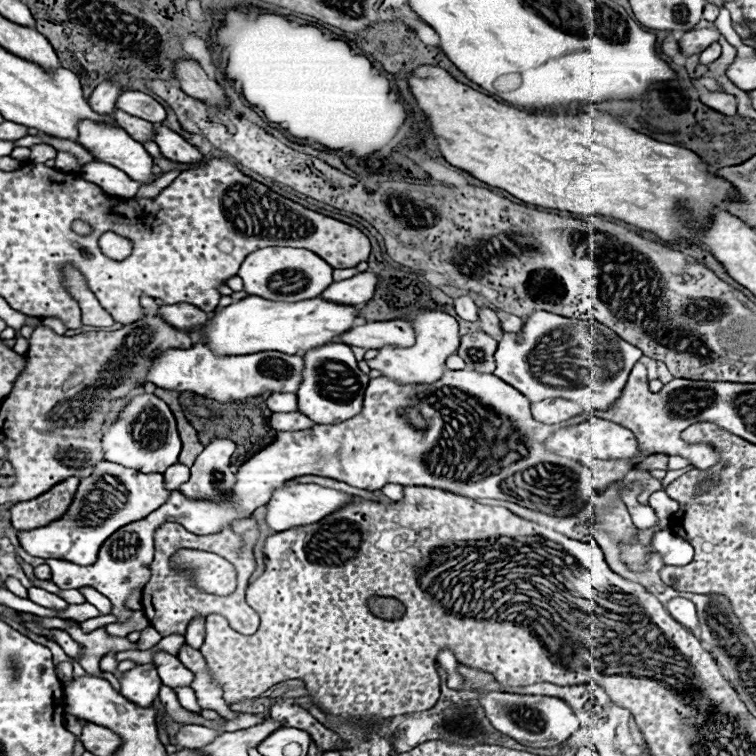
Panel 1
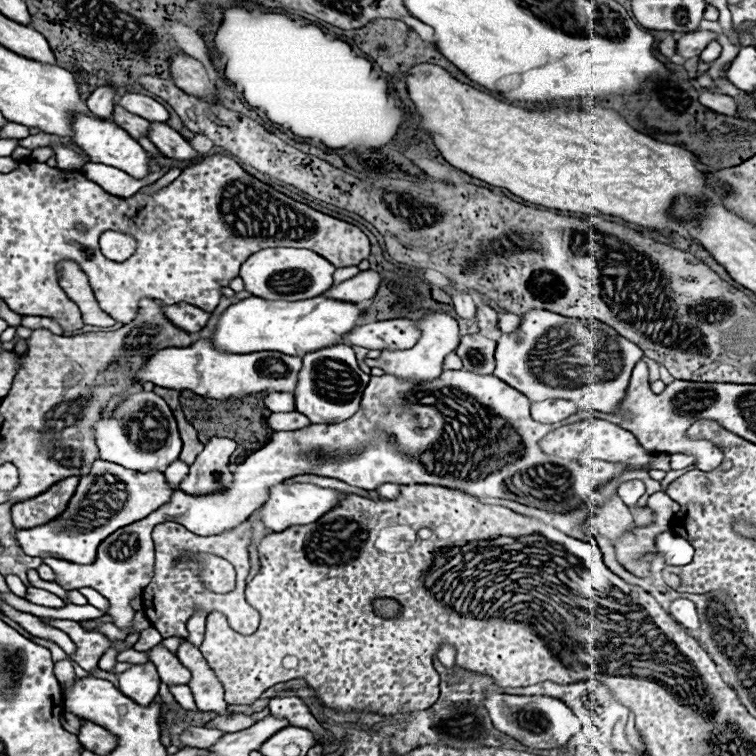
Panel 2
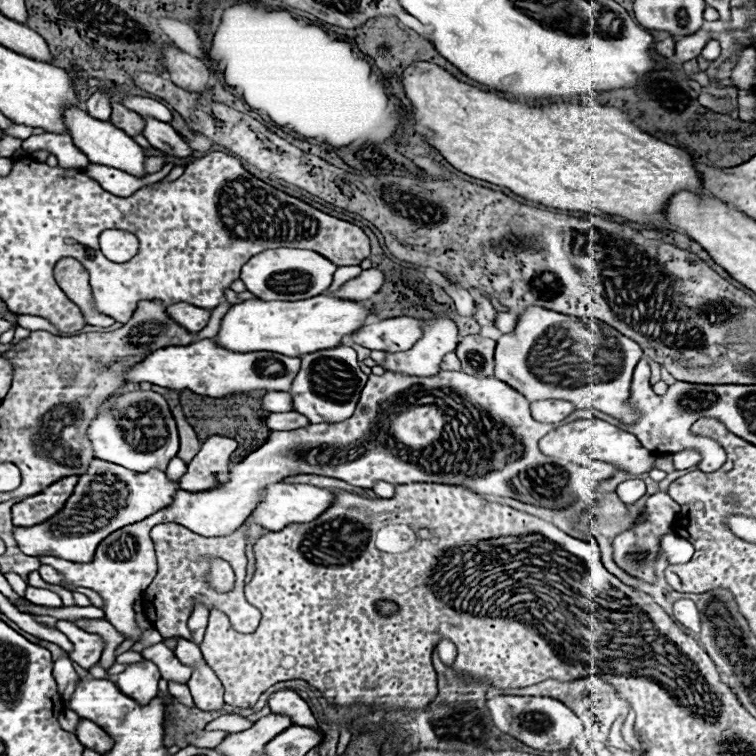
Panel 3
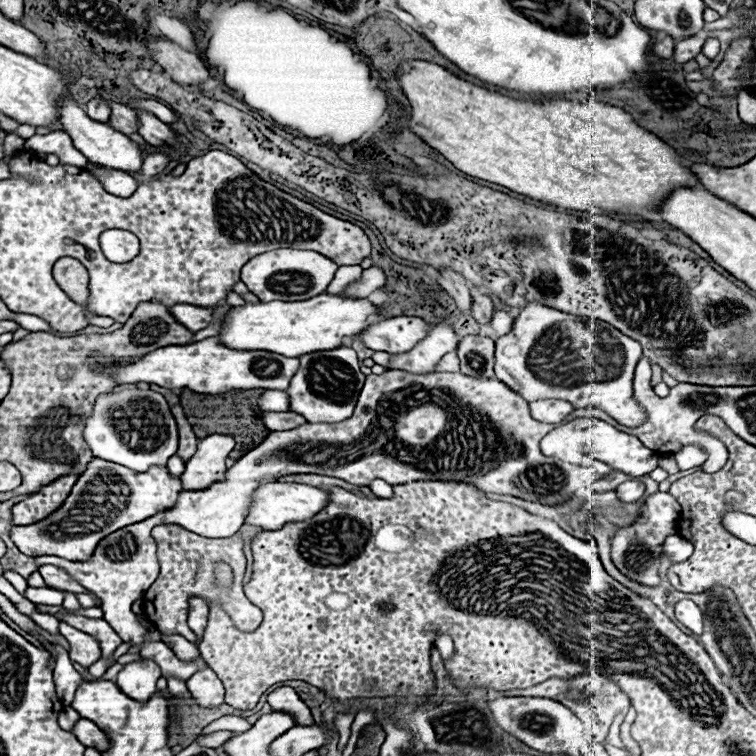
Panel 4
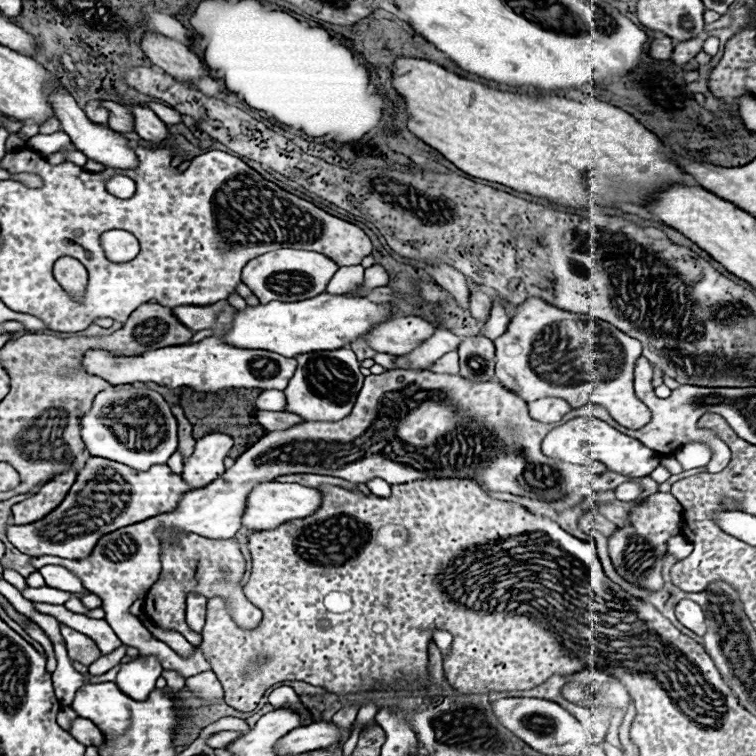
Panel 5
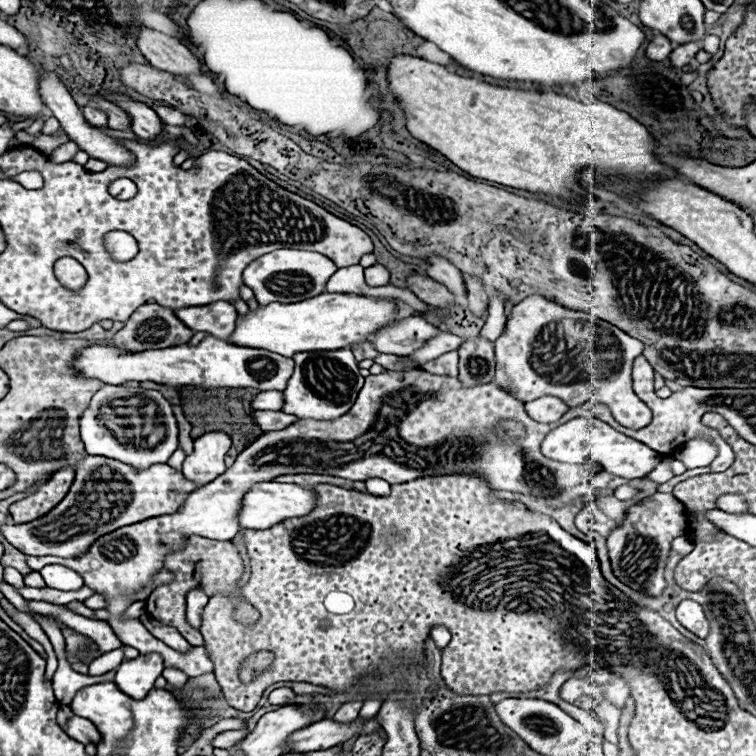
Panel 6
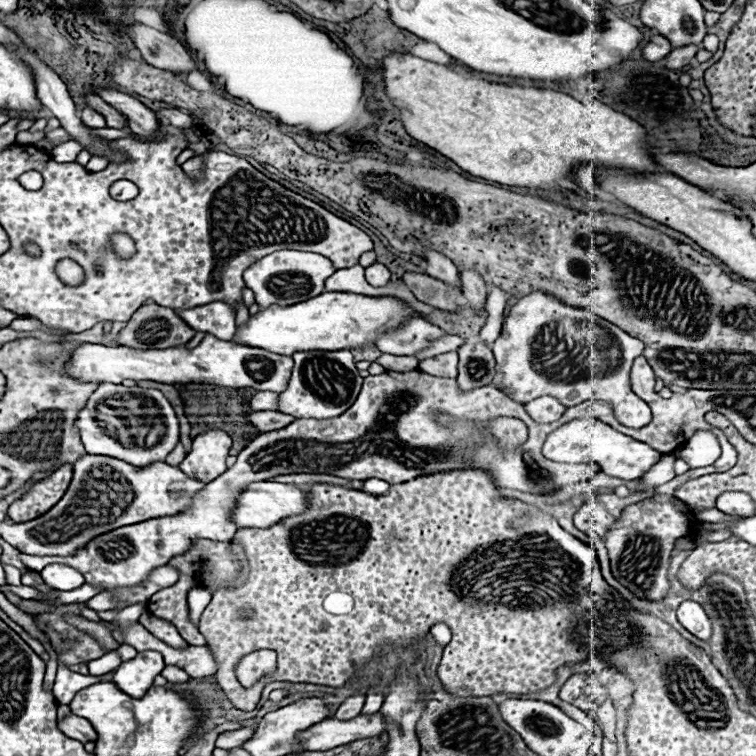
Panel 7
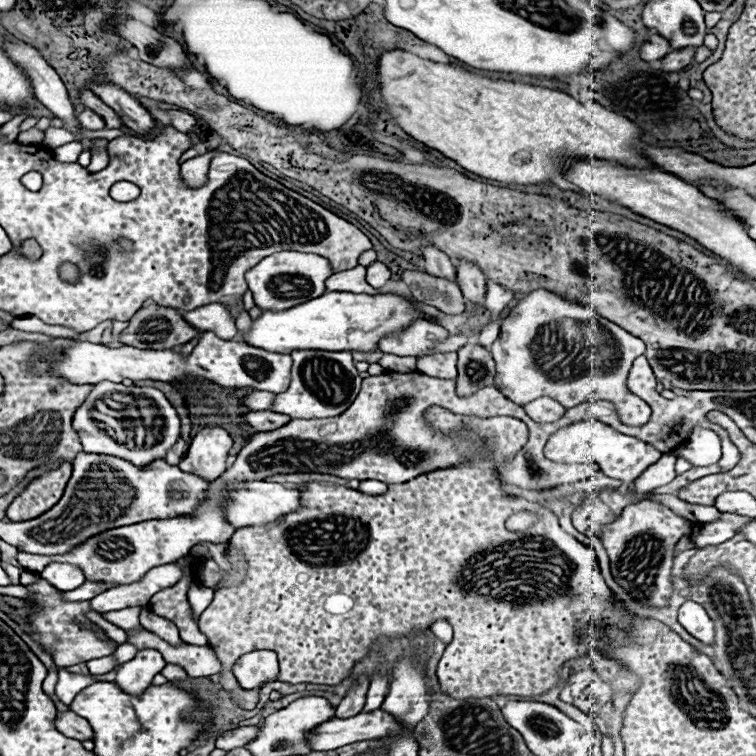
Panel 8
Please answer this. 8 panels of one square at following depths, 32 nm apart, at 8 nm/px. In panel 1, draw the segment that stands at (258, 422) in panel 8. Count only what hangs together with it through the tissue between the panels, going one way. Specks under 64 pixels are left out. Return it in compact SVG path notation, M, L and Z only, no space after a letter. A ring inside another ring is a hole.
M288 412L288 414L272 414L270 426L282 432L296 432L296 430L312 428L314 422L308 416L302 416L300 412Z

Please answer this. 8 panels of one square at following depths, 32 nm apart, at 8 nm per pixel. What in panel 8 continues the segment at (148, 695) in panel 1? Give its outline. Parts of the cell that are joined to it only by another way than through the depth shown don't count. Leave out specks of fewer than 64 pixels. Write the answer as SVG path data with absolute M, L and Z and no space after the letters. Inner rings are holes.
M140 650L130 662L124 662L116 668L116 684L132 696L140 696L150 684L156 674L162 672L166 666L160 652L154 650Z

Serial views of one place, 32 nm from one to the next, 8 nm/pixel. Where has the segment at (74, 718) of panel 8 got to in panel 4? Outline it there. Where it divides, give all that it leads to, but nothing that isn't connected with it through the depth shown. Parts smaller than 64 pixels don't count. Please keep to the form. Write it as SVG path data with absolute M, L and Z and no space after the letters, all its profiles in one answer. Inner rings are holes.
M80 718L80 720L76 722L72 734L74 734L84 746L92 746L92 748L96 748L98 752L104 752L104 750L110 748L108 736L106 736L94 722L90 722L90 720L86 720L86 718Z

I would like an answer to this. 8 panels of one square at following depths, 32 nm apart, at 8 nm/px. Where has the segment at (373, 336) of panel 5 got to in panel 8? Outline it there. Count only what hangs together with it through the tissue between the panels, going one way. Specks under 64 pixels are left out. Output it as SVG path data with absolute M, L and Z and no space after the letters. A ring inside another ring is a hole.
M414 320L408 328L398 332L396 336L386 336L378 342L378 348L384 354L396 354L396 356L420 356L422 352L428 352L434 348L434 342L446 338L446 330L430 320Z

